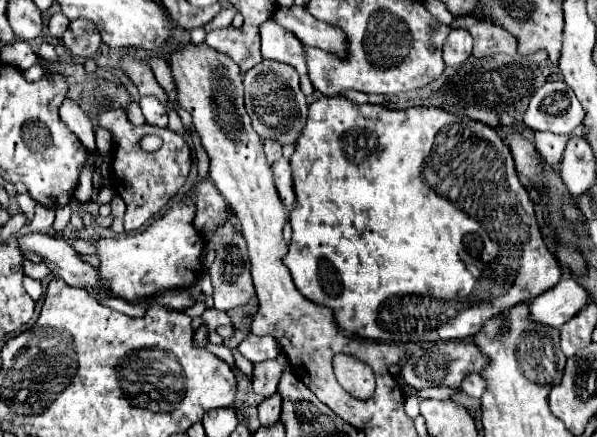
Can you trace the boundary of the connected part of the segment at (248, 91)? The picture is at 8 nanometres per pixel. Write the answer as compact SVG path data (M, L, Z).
M261 61L245 73L245 107L261 139L275 139L281 145L297 143L307 123L307 99L299 89L299 75L293 67L275 61Z

